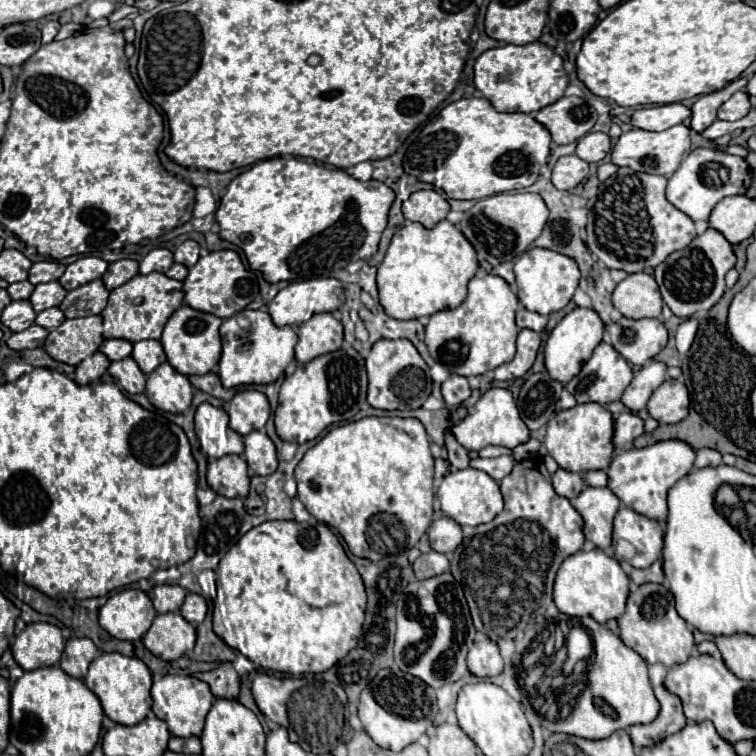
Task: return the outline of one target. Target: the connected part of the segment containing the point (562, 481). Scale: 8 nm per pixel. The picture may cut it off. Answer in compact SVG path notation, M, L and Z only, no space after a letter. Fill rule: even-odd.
M559 468L559 470L553 474L553 488L555 488L555 492L557 492L559 496L565 496L565 498L573 500L573 498L585 488L585 484L583 484L583 480L581 480L579 474Z

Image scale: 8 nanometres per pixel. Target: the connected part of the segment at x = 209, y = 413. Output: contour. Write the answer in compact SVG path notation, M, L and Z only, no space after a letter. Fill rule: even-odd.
M201 404L195 412L195 432L201 442L201 450L211 458L227 454L243 454L243 436L229 428L229 416L211 404ZM227 424L227 434L225 434Z

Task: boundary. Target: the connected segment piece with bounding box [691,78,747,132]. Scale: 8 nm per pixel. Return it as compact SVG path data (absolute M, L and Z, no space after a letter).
M739 78L739 80L735 80L735 82L731 82L731 84L727 84L725 88L721 88L721 90L717 90L717 92L711 92L711 94L705 94L705 96L699 96L699 100L693 104L693 108L691 108L691 112L693 112L693 116L691 116L691 128L695 130L695 132L703 132L715 118L717 118L717 110L719 110L719 106L725 102L725 100L729 100L737 90L741 90L743 86L745 86L745 78Z

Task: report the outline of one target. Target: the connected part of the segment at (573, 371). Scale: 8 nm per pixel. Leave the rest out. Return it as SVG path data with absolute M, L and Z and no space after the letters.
M575 308L571 310L549 334L547 342L545 342L545 368L549 372L549 376L553 376L553 380L567 384L573 376L577 376L577 372L581 370L581 366L589 360L591 352L595 350L595 346L601 342L603 338L603 320L597 316L595 310L591 308Z

